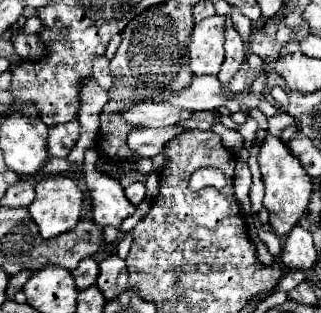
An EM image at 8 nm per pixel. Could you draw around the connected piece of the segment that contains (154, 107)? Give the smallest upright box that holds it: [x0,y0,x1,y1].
[121,102,191,128]

